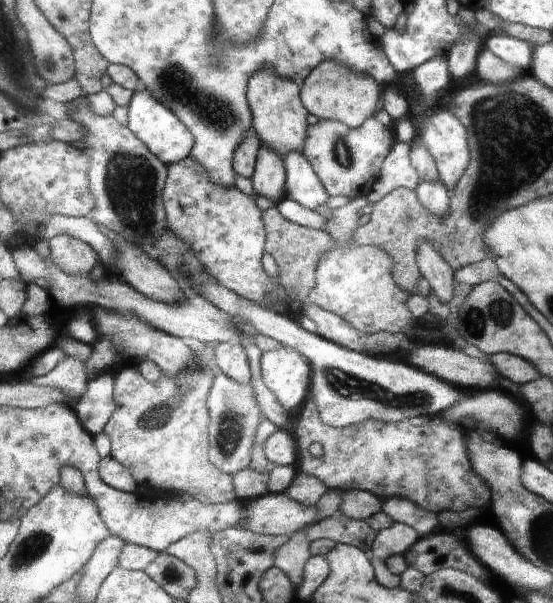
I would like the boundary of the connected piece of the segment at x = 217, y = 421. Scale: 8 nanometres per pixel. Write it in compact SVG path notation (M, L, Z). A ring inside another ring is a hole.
M218 374L214 378L212 393L208 394L208 460L218 472L228 474L230 477L249 469L252 464L253 443L256 441L257 429L264 419L263 414L254 398L252 384L234 382L226 374Z

